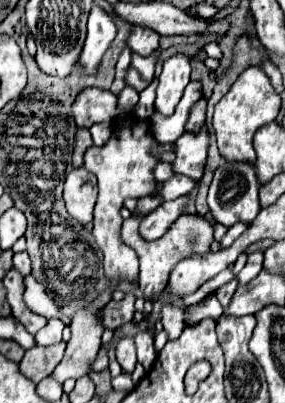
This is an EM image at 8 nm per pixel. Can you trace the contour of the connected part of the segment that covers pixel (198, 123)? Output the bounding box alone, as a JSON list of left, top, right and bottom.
[185,98,207,134]

